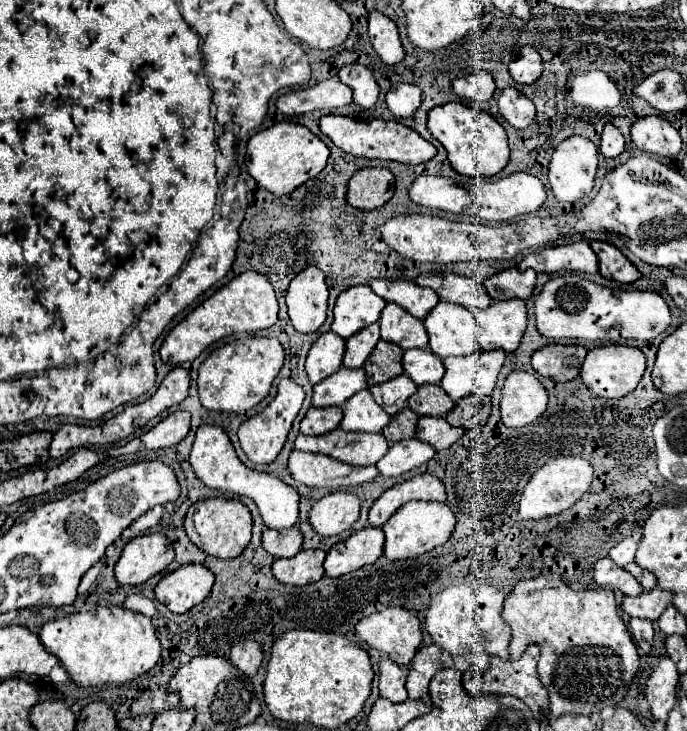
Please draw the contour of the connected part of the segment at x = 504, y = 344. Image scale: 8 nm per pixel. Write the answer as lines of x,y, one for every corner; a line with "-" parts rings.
512,298
506,302
494,302
488,308
480,310
476,316
478,322
478,340
480,340
480,350
496,350
502,348
506,352
514,352
520,344
520,338
526,330
526,304
520,298

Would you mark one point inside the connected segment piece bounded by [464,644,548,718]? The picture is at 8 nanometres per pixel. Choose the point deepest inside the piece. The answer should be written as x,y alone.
518,677

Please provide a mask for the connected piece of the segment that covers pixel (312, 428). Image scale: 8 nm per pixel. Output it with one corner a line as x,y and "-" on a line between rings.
310,406
300,422
300,432
310,436
320,436
338,428
340,420
342,420
342,408
338,406
326,406
326,408

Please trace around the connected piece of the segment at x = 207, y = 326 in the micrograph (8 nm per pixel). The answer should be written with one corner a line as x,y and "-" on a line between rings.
248,270
244,274
238,274
226,286
222,286
216,294
204,300
196,310
192,310
180,324
176,324
168,332
160,348
162,362
170,366
192,362
212,342
234,332
258,332
270,328
276,320
278,320
278,302
272,284
264,274

